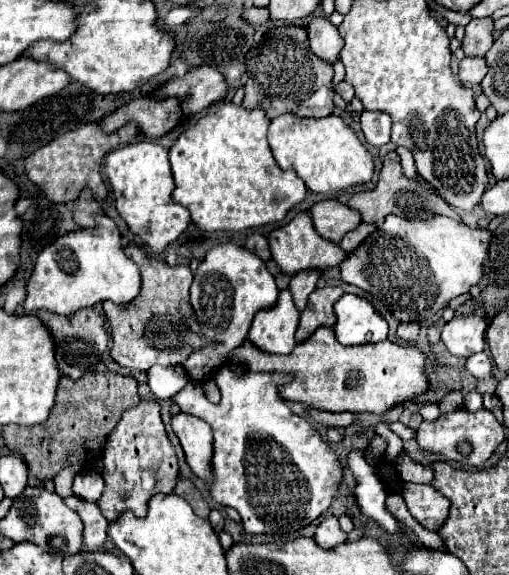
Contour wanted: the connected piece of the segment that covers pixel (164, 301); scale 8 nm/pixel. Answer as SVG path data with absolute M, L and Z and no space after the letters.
M125 246L125 254L141 266L141 292L137 300L129 304L113 304L103 302L103 312L109 322L109 330L113 336L111 358L129 370L147 372L155 364L159 366L179 366L183 364L195 350L209 344L201 334L193 332L187 324L193 318L193 306L189 302L189 286L193 280L193 272L189 266L167 266L165 262L151 260L139 246Z

